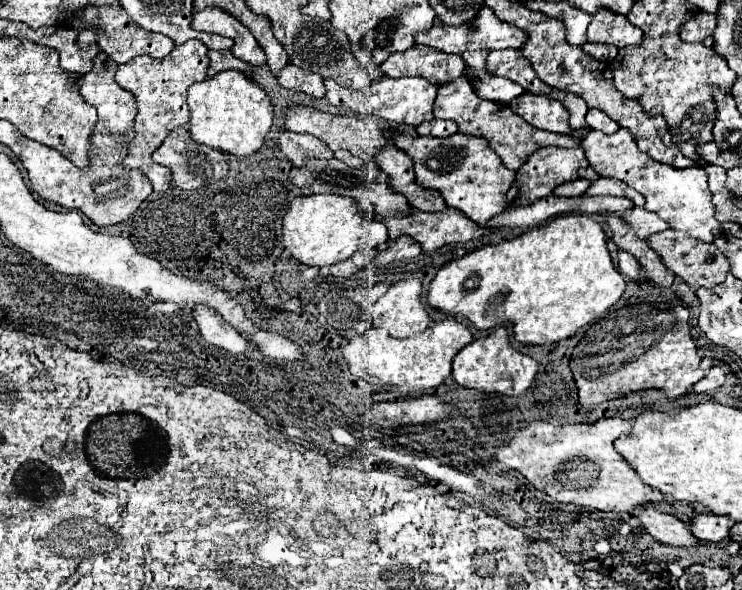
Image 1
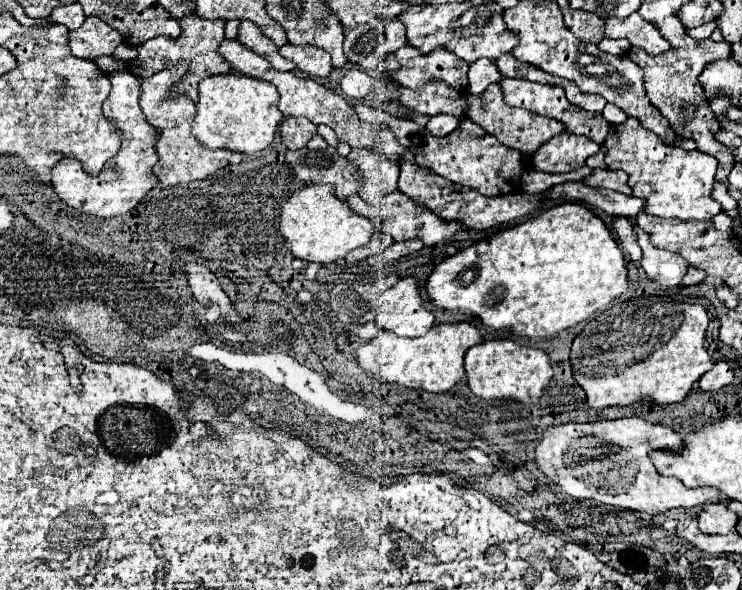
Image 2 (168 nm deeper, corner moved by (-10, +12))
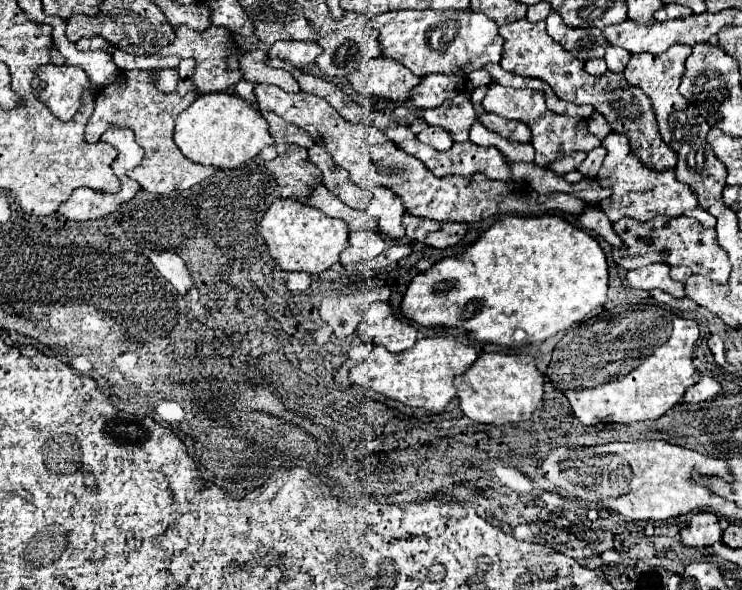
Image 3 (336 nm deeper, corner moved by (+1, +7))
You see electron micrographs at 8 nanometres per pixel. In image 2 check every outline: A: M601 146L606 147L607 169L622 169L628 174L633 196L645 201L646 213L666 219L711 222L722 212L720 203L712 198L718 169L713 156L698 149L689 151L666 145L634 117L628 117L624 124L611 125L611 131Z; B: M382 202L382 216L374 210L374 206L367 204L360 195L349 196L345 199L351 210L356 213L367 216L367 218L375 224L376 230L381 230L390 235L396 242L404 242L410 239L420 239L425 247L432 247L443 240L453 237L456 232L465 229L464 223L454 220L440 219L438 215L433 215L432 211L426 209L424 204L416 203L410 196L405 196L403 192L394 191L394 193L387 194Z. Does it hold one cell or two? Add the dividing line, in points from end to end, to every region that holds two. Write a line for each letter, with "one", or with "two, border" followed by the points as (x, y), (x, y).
A: one
B: one

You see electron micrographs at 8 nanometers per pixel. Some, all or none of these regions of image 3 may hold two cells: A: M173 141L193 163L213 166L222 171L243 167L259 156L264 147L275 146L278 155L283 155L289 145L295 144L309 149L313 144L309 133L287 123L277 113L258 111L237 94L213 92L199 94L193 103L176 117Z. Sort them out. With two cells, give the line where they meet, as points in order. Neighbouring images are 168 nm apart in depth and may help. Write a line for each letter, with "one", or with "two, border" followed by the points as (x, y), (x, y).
A: two, border (261, 112), (260, 115), (267, 123), (268, 133), (273, 139), (274, 144)

